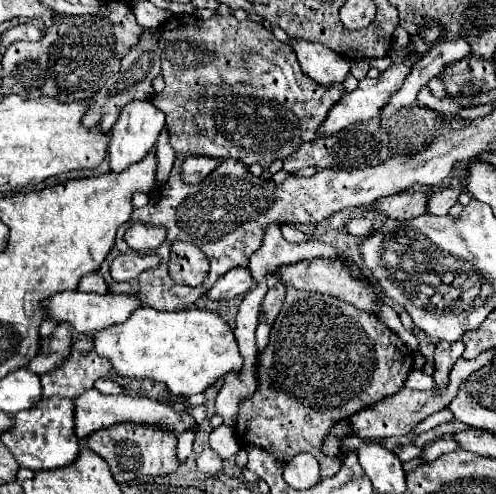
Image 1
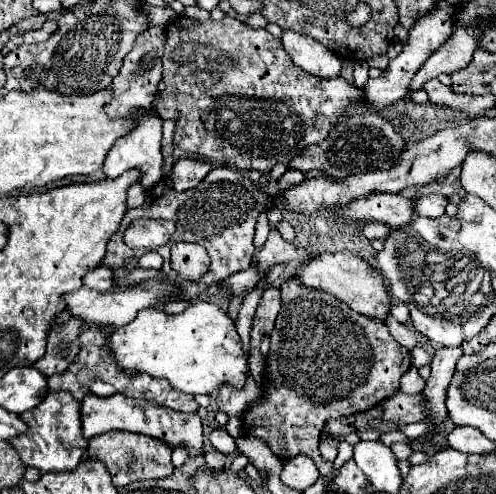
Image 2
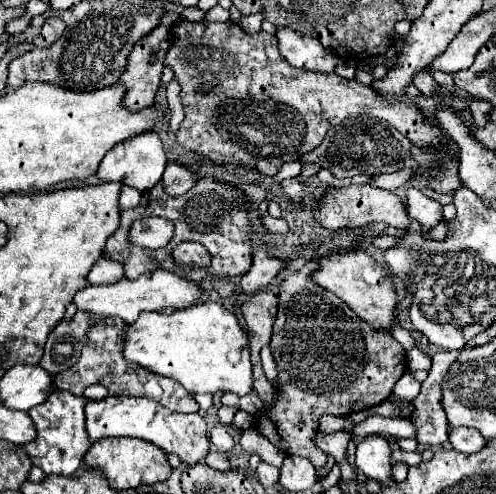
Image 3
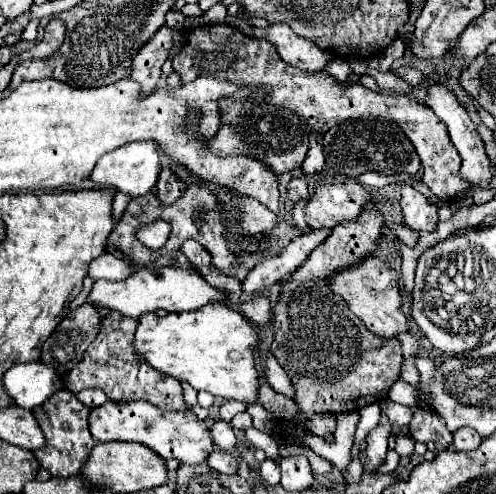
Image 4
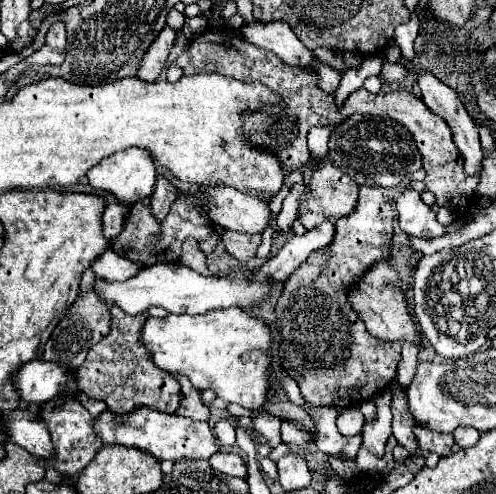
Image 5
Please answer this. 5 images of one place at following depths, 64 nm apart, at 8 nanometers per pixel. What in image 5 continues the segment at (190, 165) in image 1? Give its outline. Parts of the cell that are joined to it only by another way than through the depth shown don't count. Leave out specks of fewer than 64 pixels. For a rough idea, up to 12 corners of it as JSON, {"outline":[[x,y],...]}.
{"outline":[[158,176],[152,202],[158,220],[168,214],[180,190]]}

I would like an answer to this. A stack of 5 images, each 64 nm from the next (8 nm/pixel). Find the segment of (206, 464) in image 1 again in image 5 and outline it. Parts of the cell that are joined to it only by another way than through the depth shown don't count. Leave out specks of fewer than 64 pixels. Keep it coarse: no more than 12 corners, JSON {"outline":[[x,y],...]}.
{"outline":[[216,452],[210,458],[214,470],[246,478],[244,460],[232,452]]}

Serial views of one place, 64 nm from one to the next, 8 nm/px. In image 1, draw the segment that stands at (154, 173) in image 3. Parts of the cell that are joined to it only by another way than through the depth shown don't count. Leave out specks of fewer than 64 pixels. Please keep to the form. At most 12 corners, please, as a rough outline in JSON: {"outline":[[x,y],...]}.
{"outline":[[150,100],[120,110],[110,136],[110,168],[140,162],[164,128]]}

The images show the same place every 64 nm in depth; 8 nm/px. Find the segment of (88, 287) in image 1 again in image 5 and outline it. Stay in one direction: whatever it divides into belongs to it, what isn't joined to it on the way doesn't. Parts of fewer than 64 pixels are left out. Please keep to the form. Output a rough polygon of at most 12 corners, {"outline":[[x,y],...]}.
{"outline":[[112,250],[92,262],[96,278],[124,282],[140,268]]}

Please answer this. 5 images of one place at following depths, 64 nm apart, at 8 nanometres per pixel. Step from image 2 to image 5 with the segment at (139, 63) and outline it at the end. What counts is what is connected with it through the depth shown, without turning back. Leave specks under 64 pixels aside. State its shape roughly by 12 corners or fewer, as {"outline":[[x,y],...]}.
{"outline":[[166,26],[144,54],[136,78],[156,82],[176,40]]}

